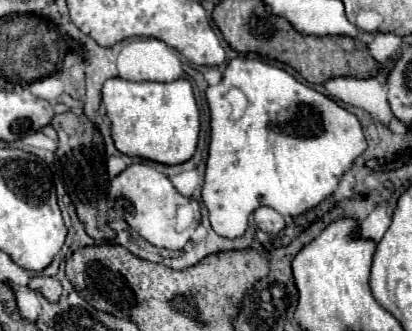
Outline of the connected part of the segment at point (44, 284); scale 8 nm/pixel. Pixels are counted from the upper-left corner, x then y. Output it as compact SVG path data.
M32 276L30 282L28 282L28 286L30 286L32 290L38 290L38 292L40 292L46 300L50 300L50 302L56 302L56 300L60 298L60 294L62 294L62 286L60 286L60 282L58 282L56 278Z

